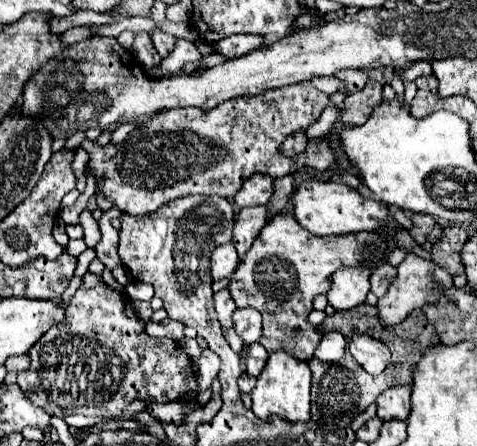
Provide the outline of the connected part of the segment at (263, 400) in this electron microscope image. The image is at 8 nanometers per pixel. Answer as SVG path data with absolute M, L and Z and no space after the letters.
M277 350L269 354L265 370L257 376L257 386L251 392L253 406L251 410L261 418L277 414L289 422L307 422L309 420L309 386L311 386L311 368L305 360L297 360L291 354Z

